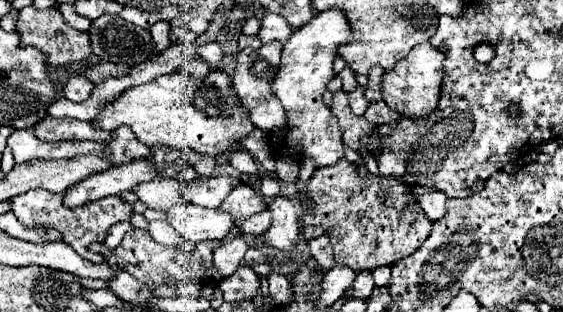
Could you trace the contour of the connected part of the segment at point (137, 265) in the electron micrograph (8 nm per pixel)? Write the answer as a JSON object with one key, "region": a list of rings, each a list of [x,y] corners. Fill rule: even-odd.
{"region":[[[130,230],[128,234],[124,234],[122,242],[112,250],[112,252],[118,252],[112,254],[106,262],[108,264],[120,264],[124,266],[126,272],[132,272],[132,276],[140,282],[144,282],[146,286],[160,286],[164,284],[166,278],[176,278],[176,280],[188,280],[188,278],[196,278],[196,280],[202,280],[204,278],[204,272],[212,266],[212,252],[214,248],[218,248],[218,240],[206,240],[206,242],[200,242],[196,244],[196,250],[192,252],[184,252],[182,248],[178,246],[164,246],[164,244],[158,244],[152,240],[152,236],[146,232],[146,230]]]}

